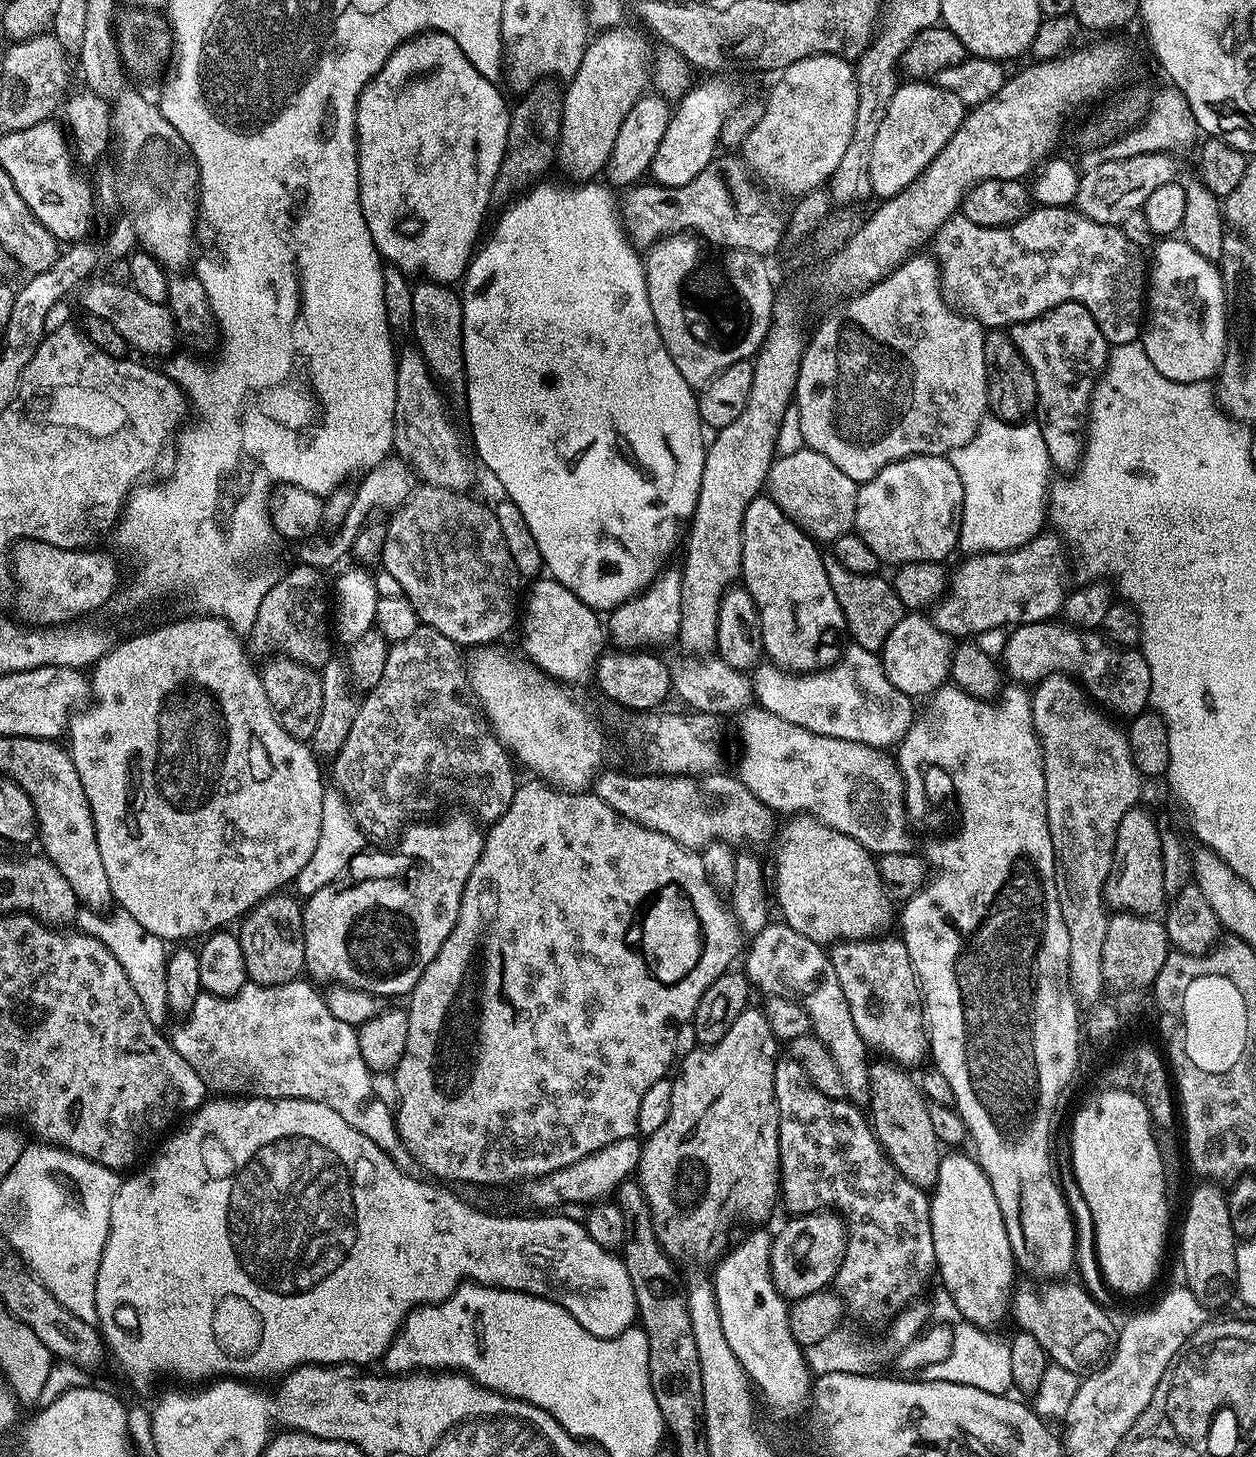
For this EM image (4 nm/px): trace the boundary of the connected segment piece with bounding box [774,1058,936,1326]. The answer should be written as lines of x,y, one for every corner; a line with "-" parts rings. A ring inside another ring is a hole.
780,1058
776,1061
776,1073
774,1074
774,1094
776,1095
776,1105
780,1111
780,1194
779,1199
789,1208
792,1214
807,1214
810,1212
820,1212
821,1210
831,1210
842,1217
846,1225
846,1239
842,1249
842,1259
839,1271
844,1274
844,1281
840,1284
839,1295
846,1305
847,1311
853,1312
864,1324
887,1325
893,1321
901,1311
908,1305
921,1299
924,1287
928,1284
928,1279
933,1279
936,1272
936,1255
934,1254
934,1238
932,1237
932,1205
927,1191
911,1184
901,1172
897,1172
887,1155
882,1151
880,1142
873,1132
869,1119
859,1112
855,1103
847,1099
835,1100
826,1098
826,1094
819,1092
806,1078
802,1066
798,1066
791,1058

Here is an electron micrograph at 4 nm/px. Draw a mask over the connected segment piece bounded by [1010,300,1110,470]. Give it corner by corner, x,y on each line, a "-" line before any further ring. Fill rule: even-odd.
1073,300
1033,315
1026,322
1011,325
1010,335
1034,374
1034,420
1042,430
1049,461
1055,467
1057,464
1060,468
1068,468
1064,470
1075,469
1082,455
1082,436
1076,431
1085,427
1088,402
1092,399
1097,374
1103,372
1108,364
1108,340
1102,330
1098,330
1098,322
1086,306

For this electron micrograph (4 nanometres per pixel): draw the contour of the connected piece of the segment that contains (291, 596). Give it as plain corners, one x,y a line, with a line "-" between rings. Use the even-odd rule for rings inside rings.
307,562
286,571
258,606
257,620
252,624
251,639
264,640
274,653
283,654
291,660
313,670
323,669
333,659
333,637
330,635
330,584
324,581
325,573

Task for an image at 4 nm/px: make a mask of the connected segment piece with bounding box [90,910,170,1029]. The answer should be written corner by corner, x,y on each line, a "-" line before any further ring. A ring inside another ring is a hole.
120,910
117,913
117,916
108,916
112,914
94,912
90,926
100,930
93,937
98,938
98,942
102,942
102,946
114,954
114,958
118,958
122,970
126,970
126,978
130,978
130,986
134,986
134,994
142,998
142,1006
146,1006
150,1022
154,1022
156,1028
163,1029
164,1023
170,1019
166,1002
166,966
170,952
164,949
167,948
166,941
158,938
158,934
150,934
146,926
138,926
138,922
134,922
134,918
130,918
127,912

